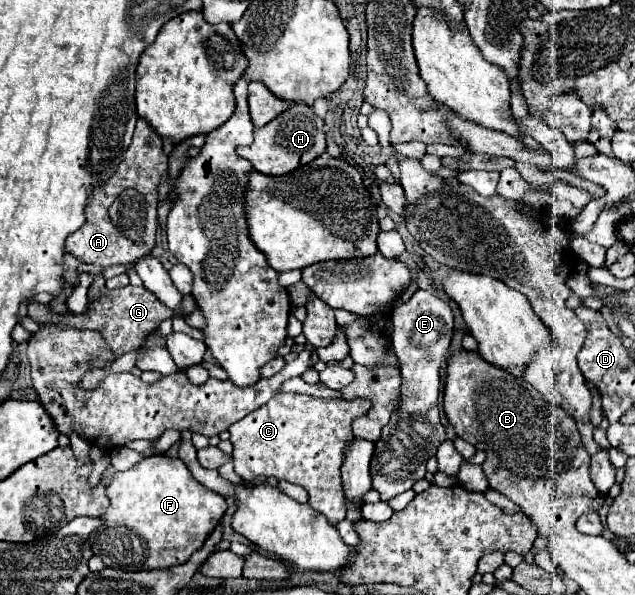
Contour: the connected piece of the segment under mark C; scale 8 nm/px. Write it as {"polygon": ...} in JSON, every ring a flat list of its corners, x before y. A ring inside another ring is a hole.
{"polygon":[[278,392,270,398,264,406,256,408,240,422,230,426,230,442,234,444,234,470,244,480,254,480,258,476,276,476,278,480,286,480,292,484,302,486,310,496,310,506,322,512,328,522,336,524,346,518,344,506,344,492,340,480,340,466,344,458,344,446,352,440,352,422,370,410,368,398,356,400,322,400,308,394,292,394,292,392]]}

